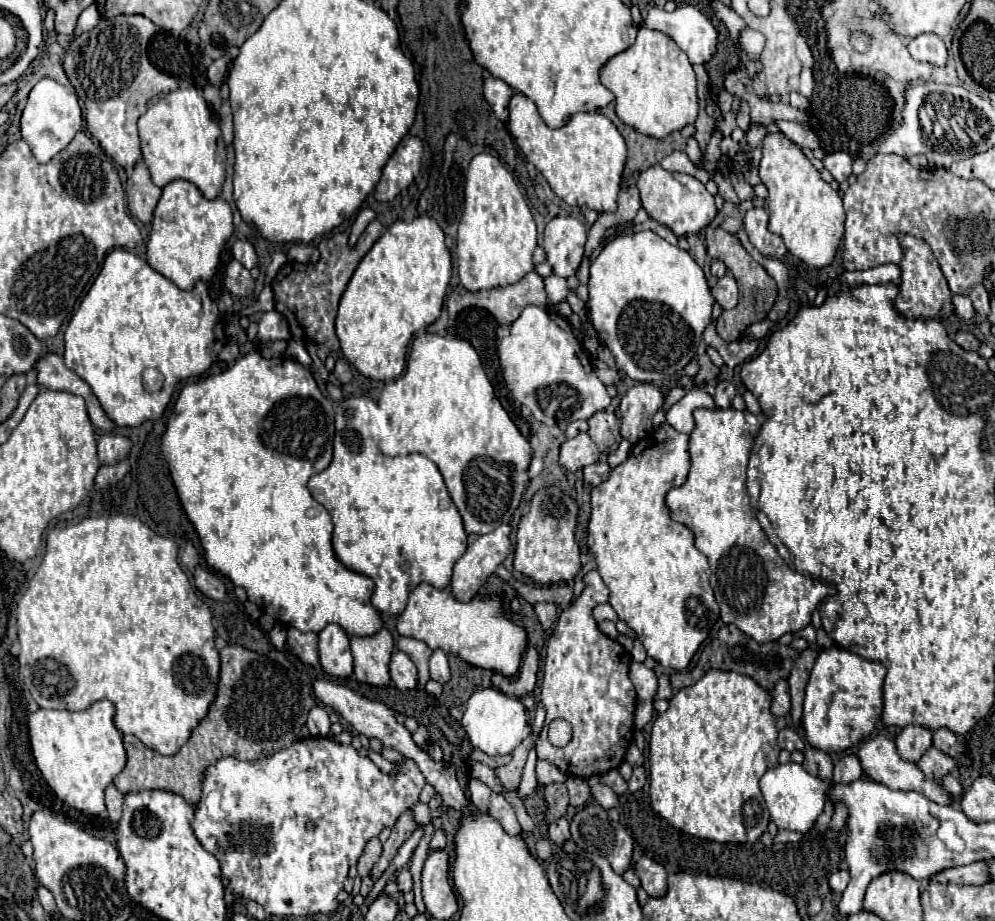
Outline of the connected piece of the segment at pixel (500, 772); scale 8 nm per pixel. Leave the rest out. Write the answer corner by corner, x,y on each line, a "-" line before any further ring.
532,732
518,748
516,748
516,758
512,758
510,764
506,766
500,766
496,768
496,776
502,780
502,784
508,788
508,790
516,790
518,784
520,784
520,776
522,776
522,770
524,770
524,764
526,764
526,756
528,756
530,750
536,746
536,740
538,740
539,734

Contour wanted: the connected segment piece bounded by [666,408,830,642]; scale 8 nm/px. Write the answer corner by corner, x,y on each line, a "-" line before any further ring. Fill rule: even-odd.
698,408
694,410
694,420
696,428
690,434
692,466
686,482
678,488
672,488
666,494
666,508
672,520
684,524
694,534
696,548
710,562
712,568
710,584
720,604
722,622
736,624
744,634
748,634
756,642
778,640
786,632
796,632
806,624
810,624
814,608
828,596
830,588
824,582
806,578
804,574
792,570
782,560
776,546
768,540
766,532
762,530
756,512
750,506
750,498
746,492
746,468
748,468
750,450
754,446
754,438
764,422
764,416
736,408
712,408
712,410

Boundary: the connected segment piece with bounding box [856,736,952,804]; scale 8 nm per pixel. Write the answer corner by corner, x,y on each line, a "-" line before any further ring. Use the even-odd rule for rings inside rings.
876,736
876,738
870,738
870,740
864,740
856,752
856,758
860,760
860,766
864,770
864,774
876,782
882,782
884,786
888,788
894,788
894,790
916,790
920,794
924,794
926,798
938,802
938,804
950,804
952,798
950,794
946,792
946,788
938,786
934,780
926,778
920,768
912,762
904,762
898,752
896,752
896,746
894,746
894,740
888,740
886,736

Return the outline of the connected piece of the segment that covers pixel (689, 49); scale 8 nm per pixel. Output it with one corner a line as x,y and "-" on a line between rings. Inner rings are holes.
680,6
674,12
650,8
644,24
668,34
688,54
692,64
706,64
716,54
718,30
694,6

